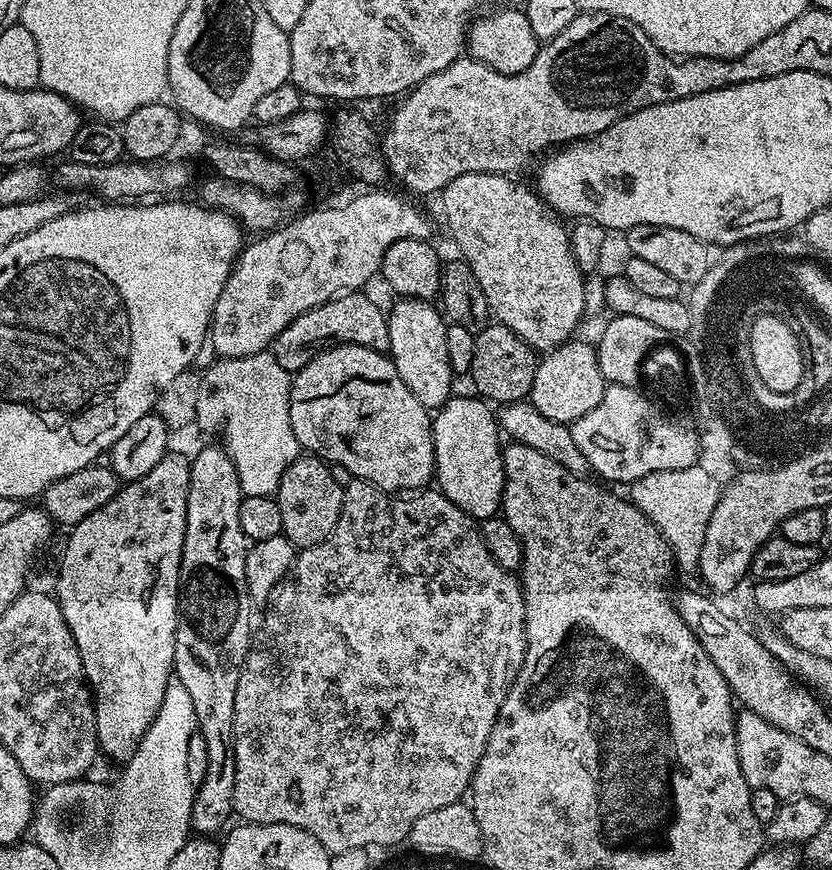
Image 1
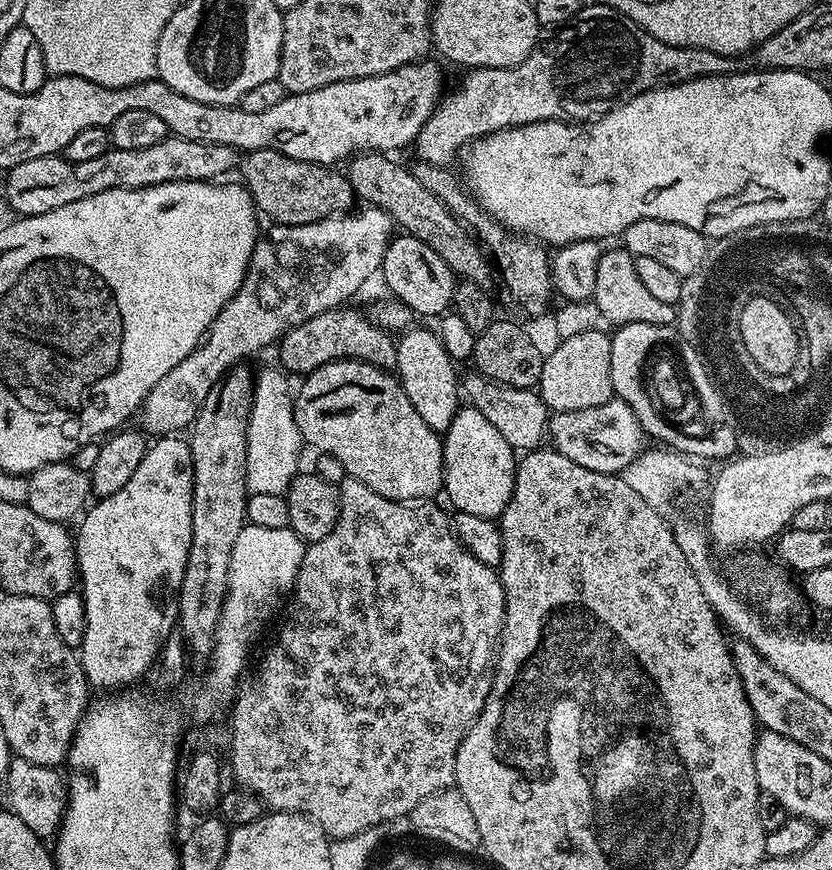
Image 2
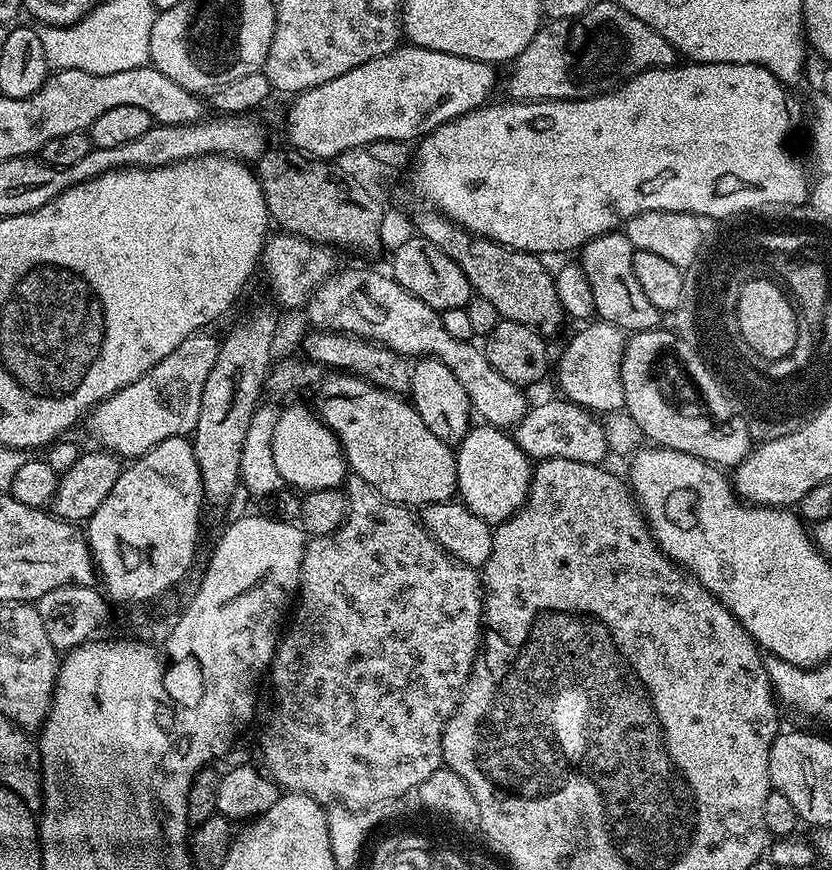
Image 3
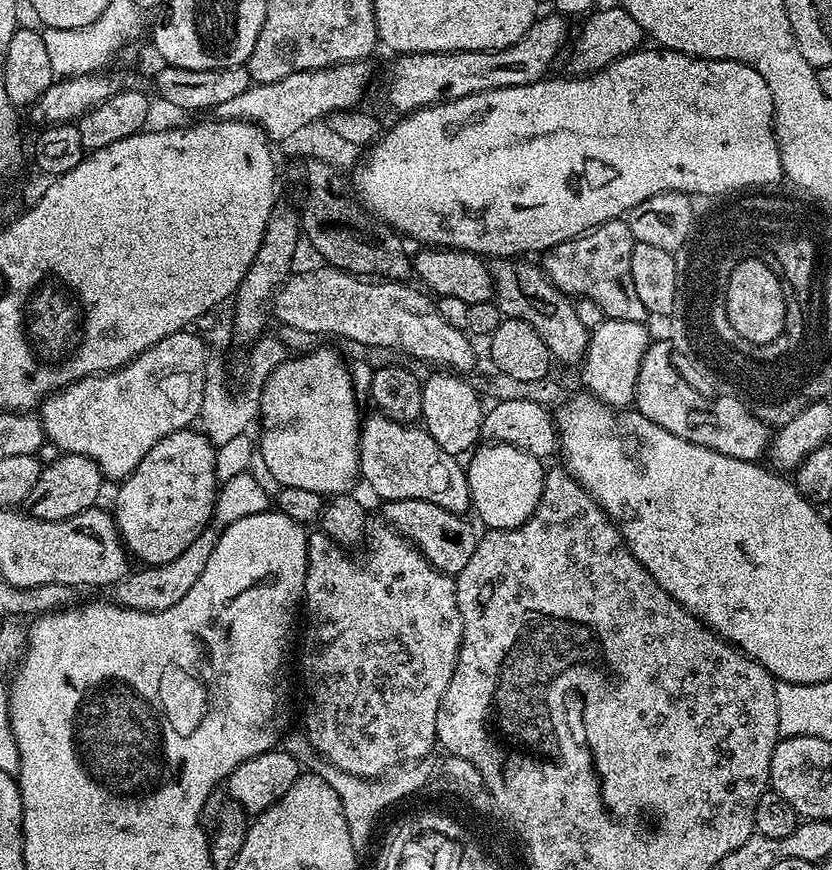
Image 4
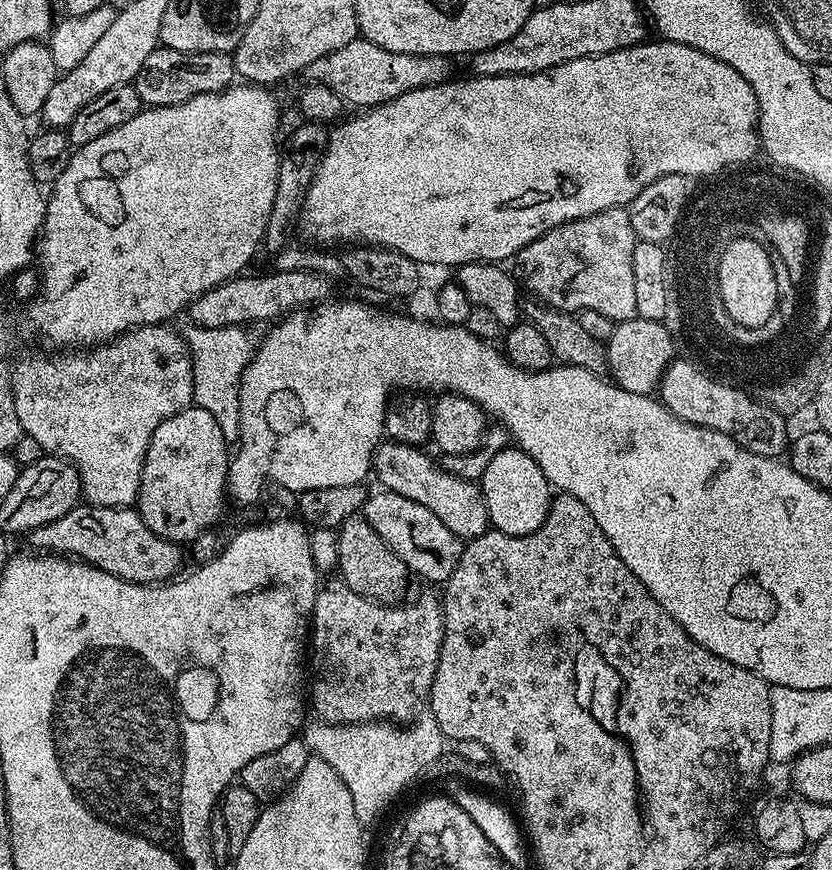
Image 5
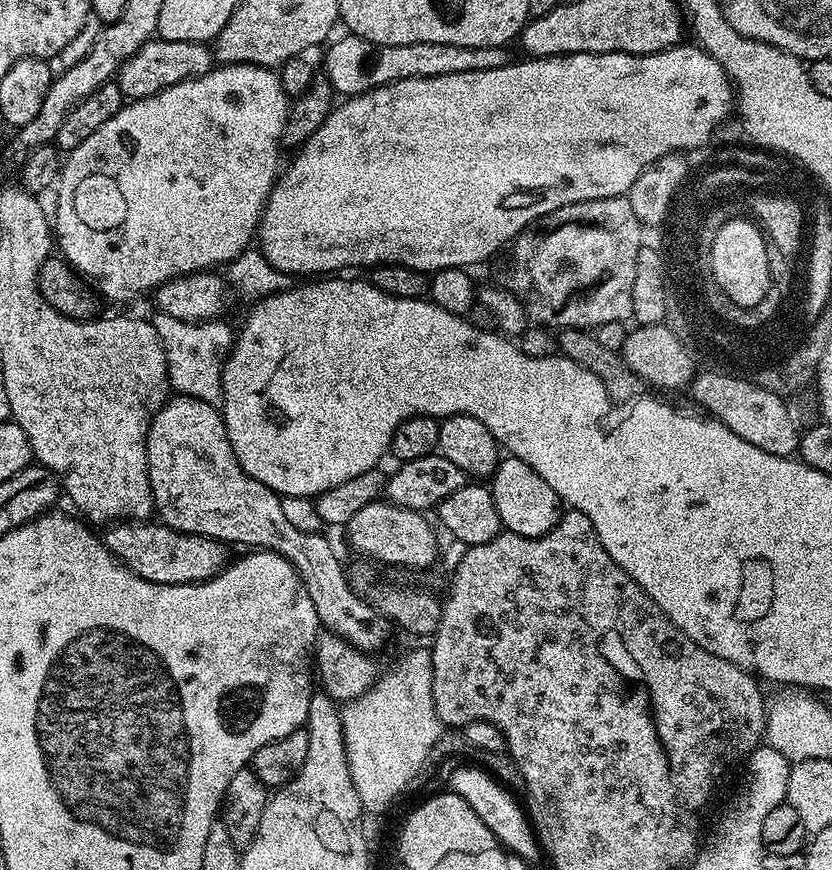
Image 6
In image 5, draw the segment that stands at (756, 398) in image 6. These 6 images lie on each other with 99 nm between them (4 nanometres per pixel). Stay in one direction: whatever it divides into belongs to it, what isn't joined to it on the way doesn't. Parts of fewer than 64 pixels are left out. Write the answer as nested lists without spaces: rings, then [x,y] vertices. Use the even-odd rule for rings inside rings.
[[[673,359],[664,371],[664,377],[660,379],[658,400],[667,411],[688,424],[719,430],[731,440],[737,440],[741,446],[754,454],[777,458],[785,455],[790,441],[787,436],[785,417],[781,413],[770,405],[754,402],[752,395],[745,389],[743,392],[732,384],[723,384],[722,381],[707,376],[698,365],[680,359]]]

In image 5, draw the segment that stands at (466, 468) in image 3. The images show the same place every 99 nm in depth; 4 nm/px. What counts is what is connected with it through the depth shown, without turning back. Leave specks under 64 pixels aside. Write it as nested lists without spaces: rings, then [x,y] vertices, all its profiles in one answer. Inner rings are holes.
[[[509,446],[494,454],[478,483],[486,498],[489,525],[495,531],[511,536],[525,536],[534,534],[542,522],[546,522],[548,508],[552,505],[553,489],[546,474],[542,474],[538,462],[521,448]]]

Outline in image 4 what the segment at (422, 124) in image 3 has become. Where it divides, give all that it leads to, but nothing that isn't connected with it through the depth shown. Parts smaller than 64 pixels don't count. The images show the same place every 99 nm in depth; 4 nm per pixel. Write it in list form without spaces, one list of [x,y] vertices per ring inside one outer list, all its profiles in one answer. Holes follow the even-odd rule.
[[[551,14],[552,16],[541,15],[530,26],[530,30],[526,30],[526,34],[518,42],[514,42],[514,46],[506,46],[502,50],[497,52],[491,52],[490,50],[466,50],[465,52],[410,52],[407,54],[400,54],[395,57],[396,60],[392,64],[392,69],[388,72],[388,100],[397,108],[397,113],[407,114],[409,112],[417,112],[419,108],[428,108],[431,104],[443,104],[446,100],[457,100],[458,98],[466,98],[470,94],[478,94],[479,92],[485,92],[486,90],[494,90],[495,88],[505,88],[506,86],[526,86],[527,84],[533,84],[535,80],[541,79],[545,75],[544,72],[552,64],[552,59],[559,54],[560,51],[565,51],[566,45],[570,40],[570,32],[568,36],[568,24],[569,21],[565,19],[563,15]]]

